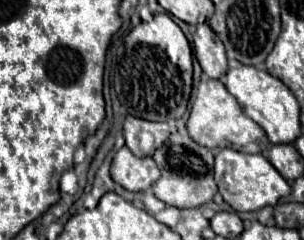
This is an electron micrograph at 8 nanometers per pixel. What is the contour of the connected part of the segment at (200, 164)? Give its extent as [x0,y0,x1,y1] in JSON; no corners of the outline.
[153,124,217,208]

